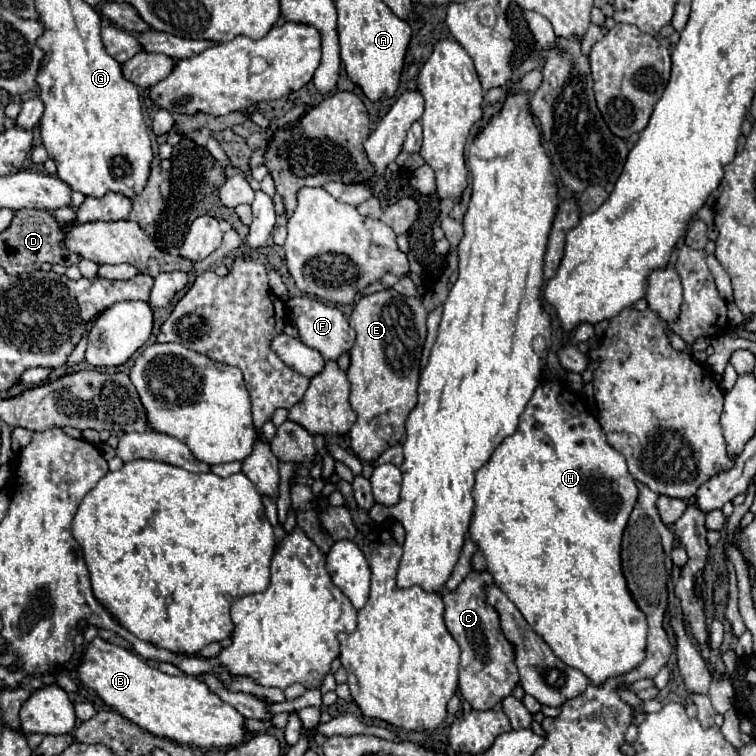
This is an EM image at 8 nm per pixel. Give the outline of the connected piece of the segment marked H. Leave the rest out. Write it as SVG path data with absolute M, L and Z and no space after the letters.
M550 378L542 380L540 386L534 390L534 396L528 402L524 414L520 416L518 430L512 436L504 438L504 442L494 450L490 460L476 472L476 484L472 496L474 496L474 514L468 532L470 538L478 544L478 550L486 558L486 570L492 574L494 584L498 584L498 588L502 588L502 592L516 604L516 608L522 612L522 616L534 628L534 632L538 632L546 640L552 652L564 664L584 672L592 684L602 684L608 678L620 676L622 672L630 672L632 668L636 668L646 656L646 616L642 616L640 608L634 608L634 600L630 600L630 592L626 592L626 580L620 568L620 540L628 516L636 504L638 488L636 488L636 480L626 468L624 456L606 442L606 436L596 416L586 408L582 396L572 394L560 380L550 380Z

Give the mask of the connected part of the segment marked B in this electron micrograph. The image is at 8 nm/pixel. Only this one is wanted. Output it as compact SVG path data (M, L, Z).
M94 638L78 666L80 680L96 690L96 694L118 714L142 730L188 746L238 746L246 734L246 718L222 702L202 680L192 676L168 676L158 668L150 668L144 658L132 650Z

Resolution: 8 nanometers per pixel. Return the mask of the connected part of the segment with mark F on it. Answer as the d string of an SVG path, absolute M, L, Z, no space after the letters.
M300 296L300 298L290 298L286 302L286 312L292 323L298 328L298 338L302 344L318 350L324 360L338 360L342 352L348 352L354 344L354 330L350 328L346 316L336 308L330 306L318 298L310 296Z

